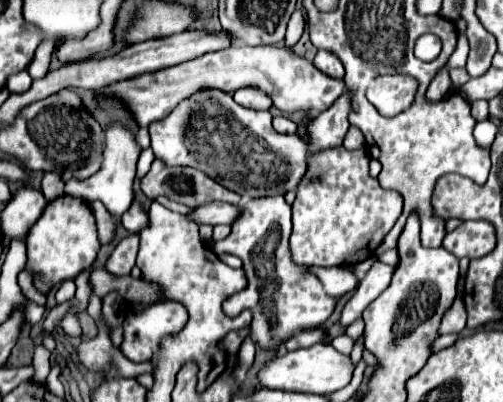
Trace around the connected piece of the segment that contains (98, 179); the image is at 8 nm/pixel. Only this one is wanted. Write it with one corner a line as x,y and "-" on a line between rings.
113,123
107,129
107,145
103,151
103,163
101,169
91,175
89,179
71,179
65,183
65,193
73,195
77,199
99,199
107,211
111,213
111,217
121,217
133,203
133,181
135,181
135,163
139,157
141,147
135,141
135,135
131,131
127,131
123,125

